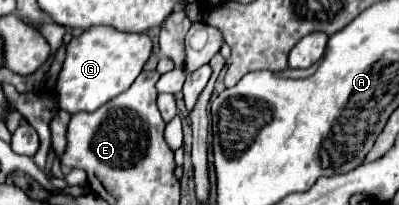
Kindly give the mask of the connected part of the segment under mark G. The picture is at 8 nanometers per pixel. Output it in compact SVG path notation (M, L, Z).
M93 26L89 30L85 30L79 38L73 38L67 44L67 54L61 66L61 72L57 76L57 84L55 84L55 104L59 110L67 112L67 114L77 114L77 112L93 112L99 106L103 106L107 100L115 98L117 94L125 92L133 80L139 76L139 72L143 70L143 64L147 62L147 58L151 56L151 38L147 34L131 34L131 32L119 32L113 30L109 26Z

